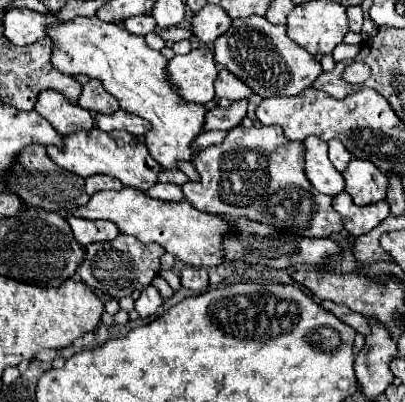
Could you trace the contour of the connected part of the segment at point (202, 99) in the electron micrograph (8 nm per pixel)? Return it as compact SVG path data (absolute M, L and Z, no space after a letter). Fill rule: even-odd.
M201 46L167 62L165 74L185 102L207 104L213 100L217 66L209 48Z

